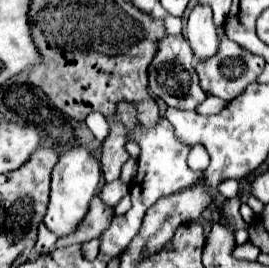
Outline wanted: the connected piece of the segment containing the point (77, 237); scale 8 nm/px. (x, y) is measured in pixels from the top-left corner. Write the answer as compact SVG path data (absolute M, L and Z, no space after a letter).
M94 198L90 202L90 208L88 208L88 214L84 216L84 220L76 226L74 232L60 236L60 240L56 242L56 248L70 246L70 244L82 244L82 242L96 238L110 226L112 216L114 216L114 208L106 206L100 198Z

